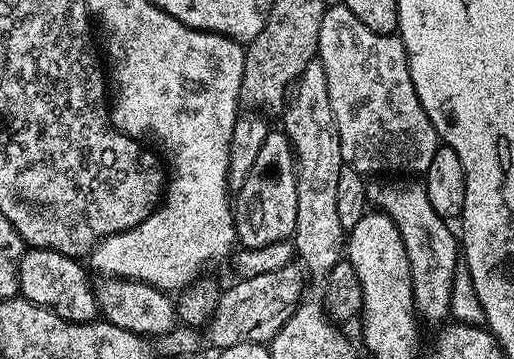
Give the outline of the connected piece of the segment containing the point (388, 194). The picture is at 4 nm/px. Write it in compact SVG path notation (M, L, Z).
M374 178L366 185L366 199L377 211L384 213L388 218L392 218L392 222L396 222L396 230L400 230L400 238L404 242L404 250L408 250L408 266L412 270L412 294L414 295L414 311L418 313L418 319L423 325L438 324L442 326L447 323L450 316L450 299L452 298L453 276L460 267L460 240L449 223L440 218L440 214L436 214L436 210L432 210L432 202L428 202L428 194L426 193L426 185L418 178L400 178L404 180L382 180L386 178Z

